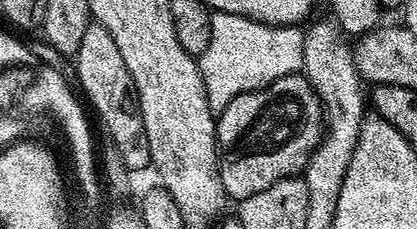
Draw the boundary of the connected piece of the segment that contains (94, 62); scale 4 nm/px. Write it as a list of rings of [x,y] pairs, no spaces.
[[[91,23],[88,31],[84,31],[84,39],[80,39],[80,51],[76,55],[78,61],[78,77],[82,80],[82,89],[86,92],[85,100],[94,104],[102,125],[106,128],[108,141],[120,151],[127,169],[133,171],[149,170],[150,148],[148,135],[144,131],[144,119],[138,106],[138,94],[134,92],[132,75],[128,75],[128,67],[116,48],[112,35],[102,25]]]

